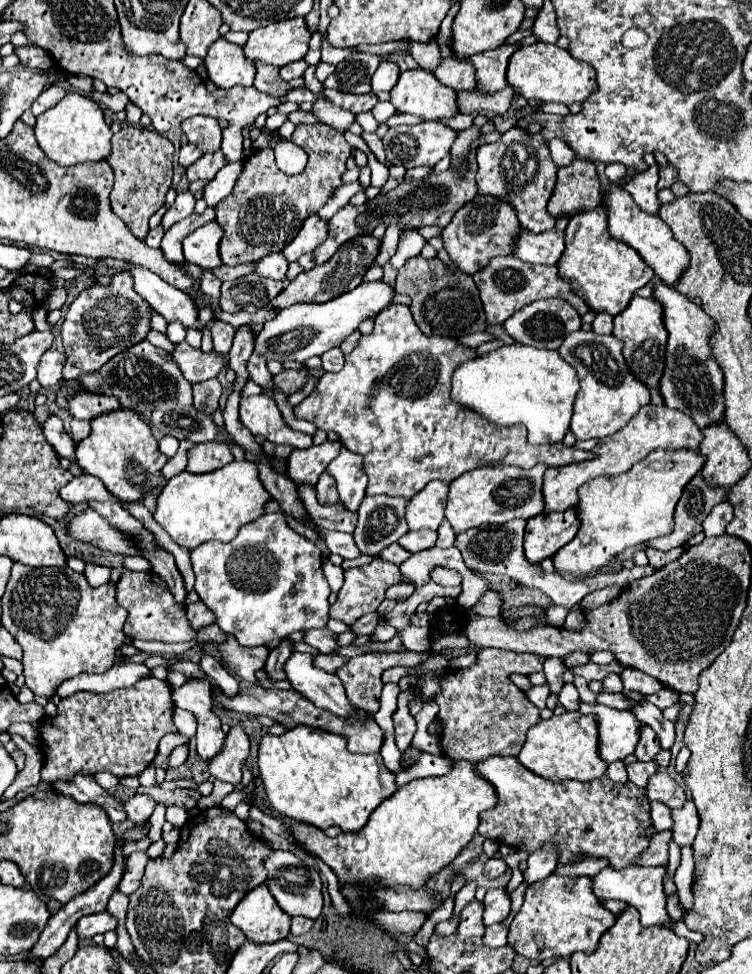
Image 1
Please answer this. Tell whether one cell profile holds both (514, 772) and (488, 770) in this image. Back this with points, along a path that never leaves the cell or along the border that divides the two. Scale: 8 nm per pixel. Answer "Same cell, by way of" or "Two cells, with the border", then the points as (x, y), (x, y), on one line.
Same cell, by way of (501, 773)

